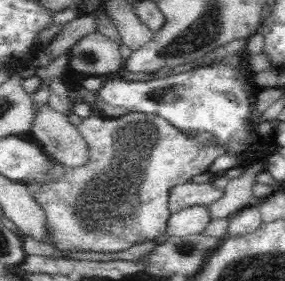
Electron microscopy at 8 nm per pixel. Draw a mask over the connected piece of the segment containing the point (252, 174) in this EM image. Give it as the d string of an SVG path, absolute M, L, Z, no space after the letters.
M266 160L255 161L253 165L244 169L244 173L236 179L231 179L227 187L225 197L210 205L213 218L231 217L254 199L253 186L257 175L266 172Z

